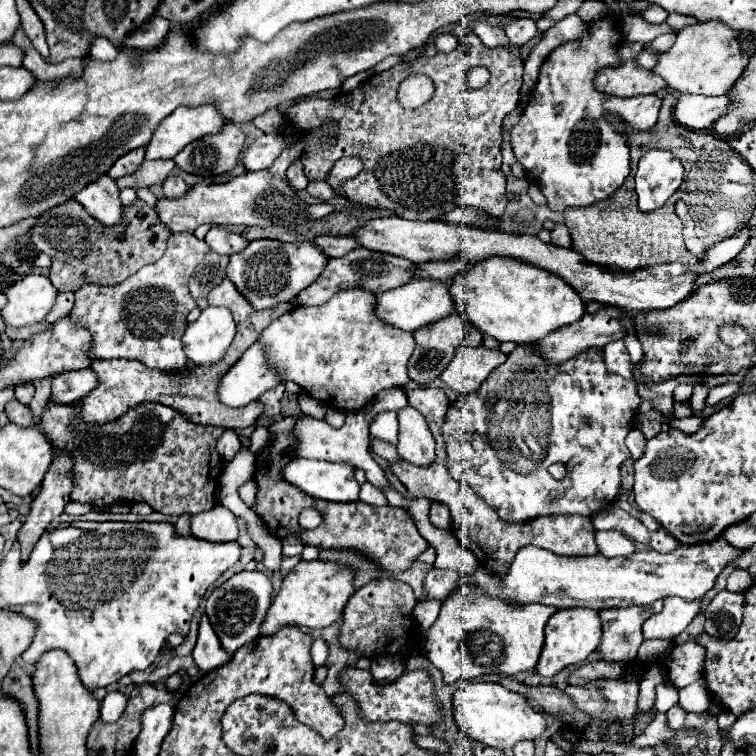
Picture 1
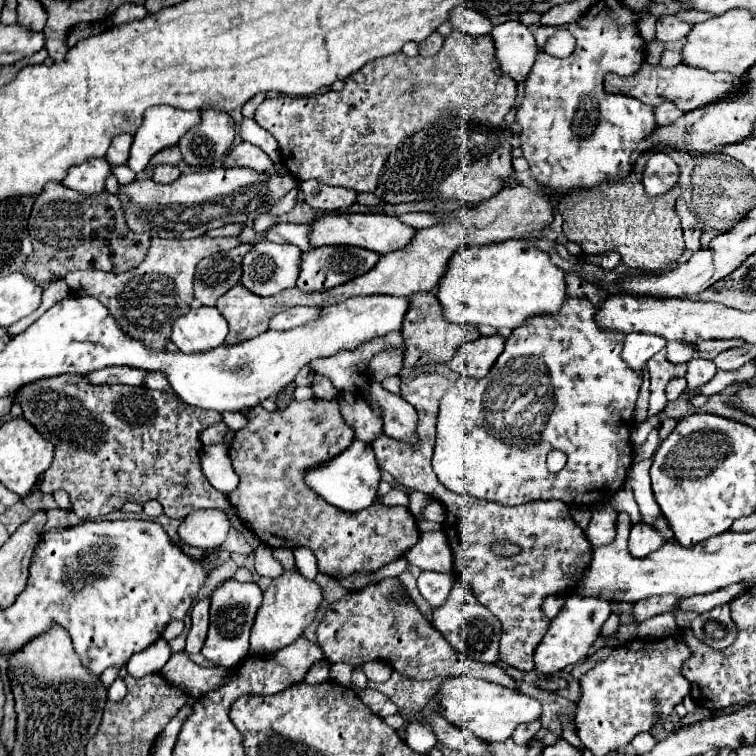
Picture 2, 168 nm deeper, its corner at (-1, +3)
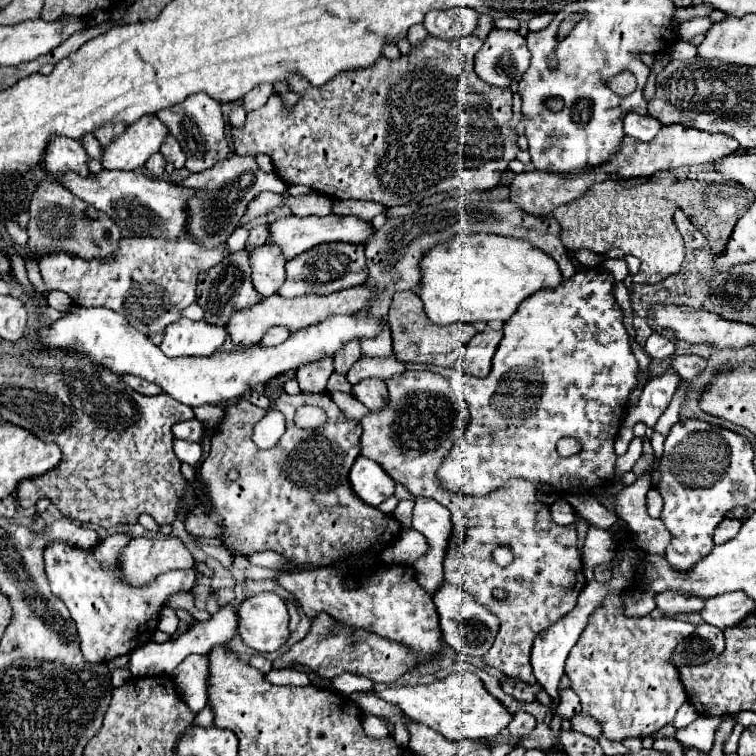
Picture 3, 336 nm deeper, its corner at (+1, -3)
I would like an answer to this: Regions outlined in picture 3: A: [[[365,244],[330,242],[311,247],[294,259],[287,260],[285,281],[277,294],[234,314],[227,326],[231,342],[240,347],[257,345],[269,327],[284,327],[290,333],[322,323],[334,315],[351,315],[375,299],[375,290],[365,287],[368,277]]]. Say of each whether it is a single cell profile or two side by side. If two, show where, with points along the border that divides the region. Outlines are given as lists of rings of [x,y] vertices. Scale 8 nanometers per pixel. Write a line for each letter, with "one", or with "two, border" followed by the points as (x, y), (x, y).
A: two, border (363, 284), (323, 295), (301, 294), (283, 297), (277, 294)

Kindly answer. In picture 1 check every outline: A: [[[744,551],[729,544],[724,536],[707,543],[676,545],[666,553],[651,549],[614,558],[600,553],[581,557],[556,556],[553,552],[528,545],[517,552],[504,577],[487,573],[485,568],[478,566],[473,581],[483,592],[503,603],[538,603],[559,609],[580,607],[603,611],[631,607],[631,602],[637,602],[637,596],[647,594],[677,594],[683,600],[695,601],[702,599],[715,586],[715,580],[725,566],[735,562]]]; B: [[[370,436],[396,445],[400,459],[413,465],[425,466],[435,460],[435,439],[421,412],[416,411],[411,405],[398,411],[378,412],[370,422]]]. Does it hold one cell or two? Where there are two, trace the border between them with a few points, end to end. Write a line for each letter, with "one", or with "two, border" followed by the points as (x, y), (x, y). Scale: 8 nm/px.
A: one
B: two, border (397, 411), (397, 428), (396, 444)

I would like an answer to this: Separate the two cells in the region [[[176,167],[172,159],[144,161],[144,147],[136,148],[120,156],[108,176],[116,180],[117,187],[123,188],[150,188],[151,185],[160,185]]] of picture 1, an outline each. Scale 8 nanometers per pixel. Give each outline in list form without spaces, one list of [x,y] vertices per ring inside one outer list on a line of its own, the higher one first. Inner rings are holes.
[[[144,147],[136,148],[120,156],[115,163],[112,164],[111,169],[108,170],[108,176],[112,180],[121,178],[122,176],[131,175],[135,170],[139,169],[141,163],[144,162]]]
[[[172,159],[148,160],[141,163],[139,169],[131,175],[122,176],[117,179],[116,184],[120,189],[123,188],[150,188],[151,185],[160,185],[170,175],[176,167]]]

